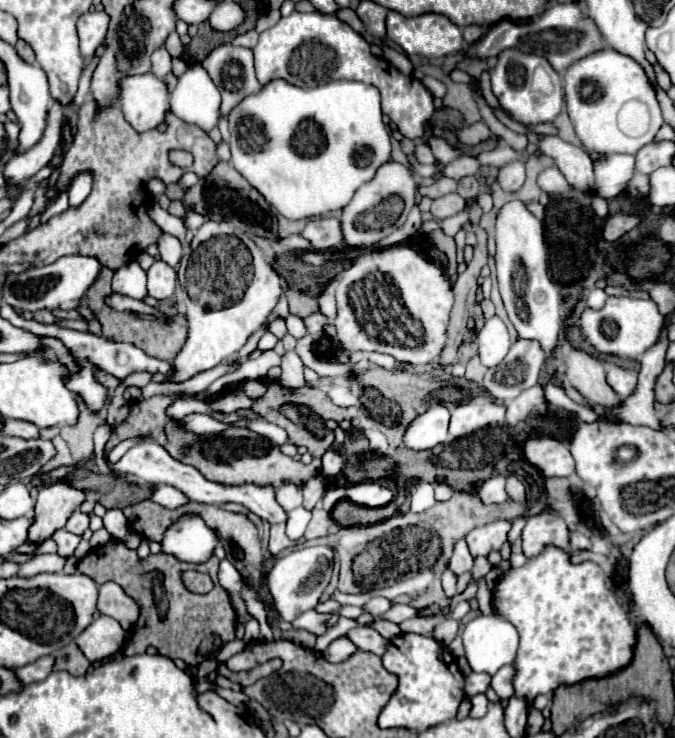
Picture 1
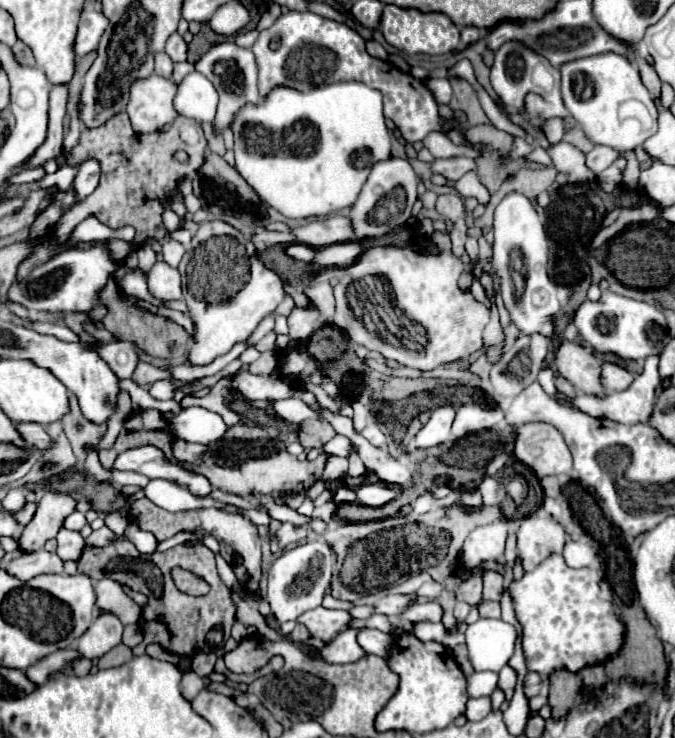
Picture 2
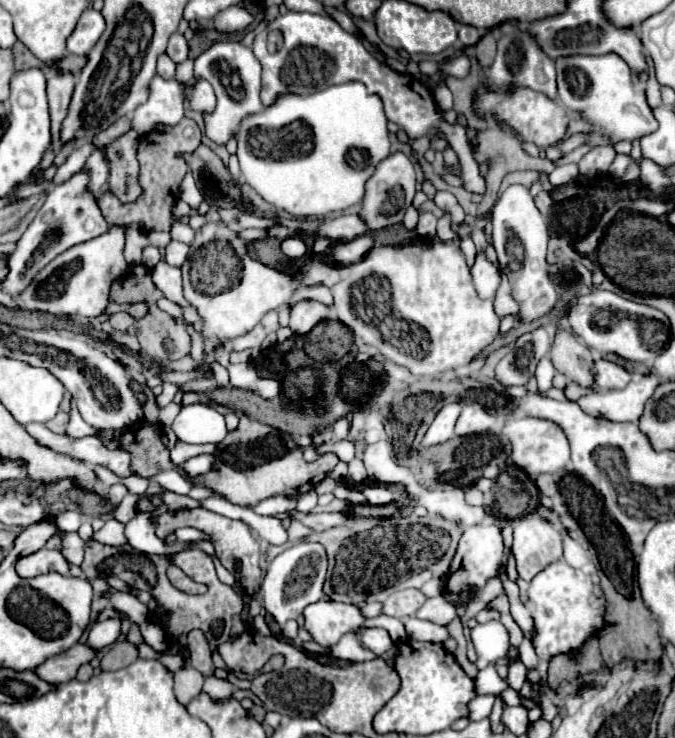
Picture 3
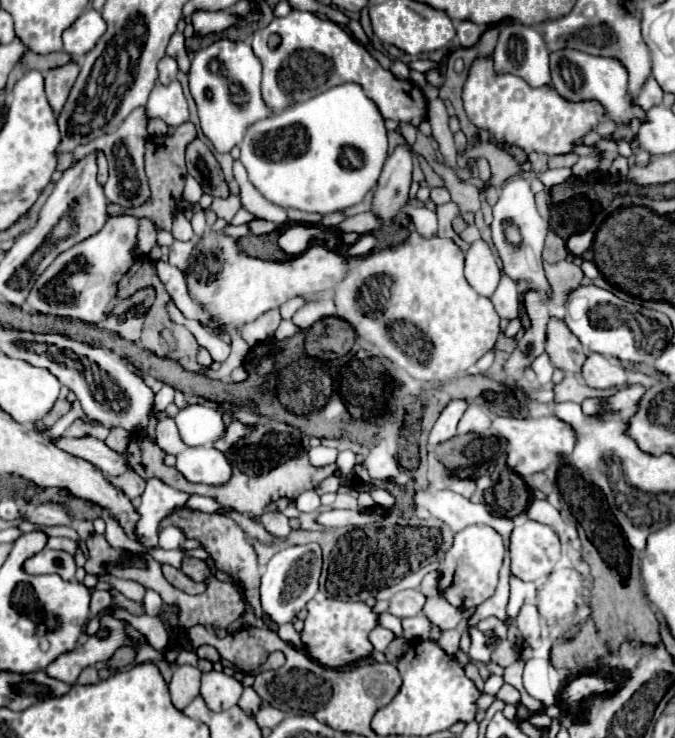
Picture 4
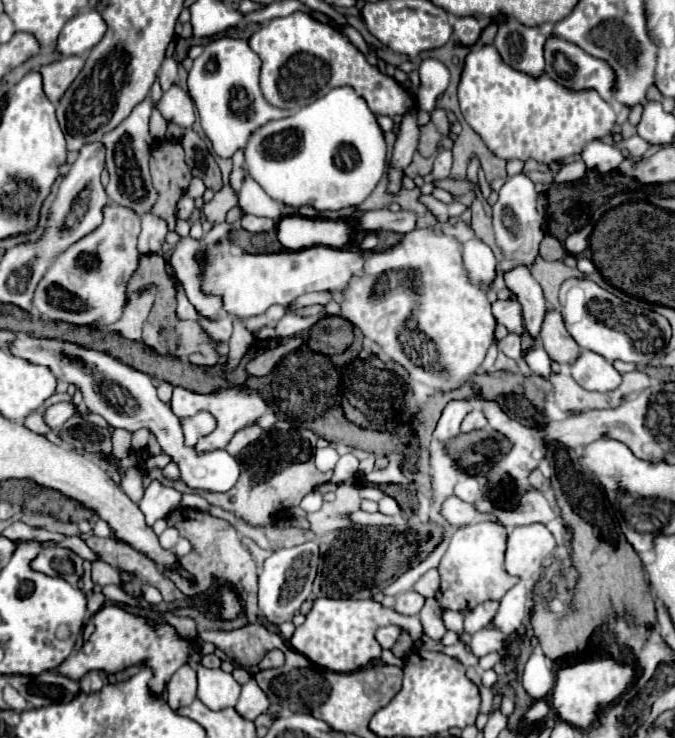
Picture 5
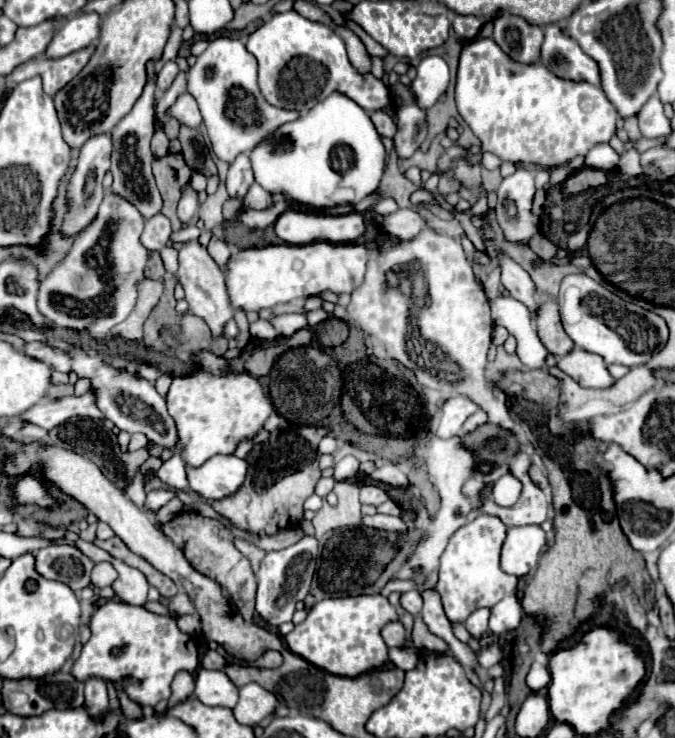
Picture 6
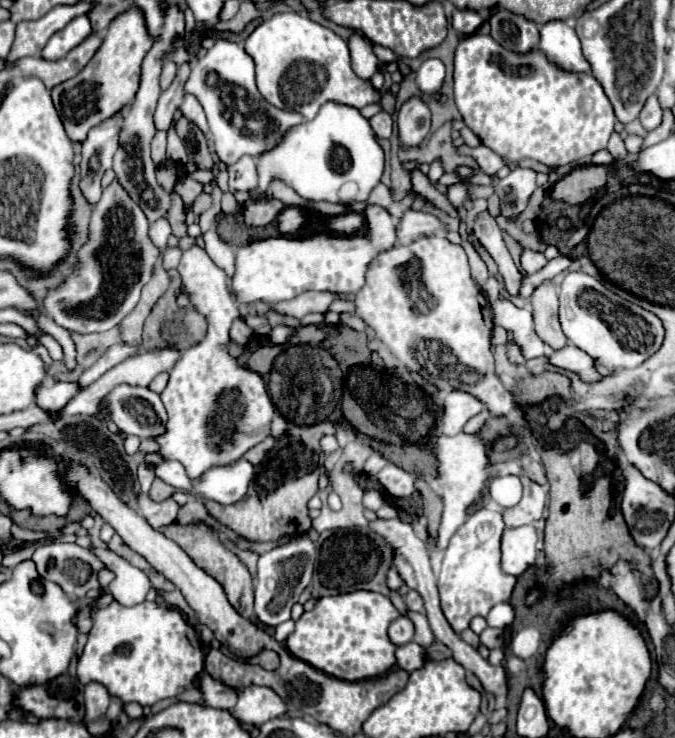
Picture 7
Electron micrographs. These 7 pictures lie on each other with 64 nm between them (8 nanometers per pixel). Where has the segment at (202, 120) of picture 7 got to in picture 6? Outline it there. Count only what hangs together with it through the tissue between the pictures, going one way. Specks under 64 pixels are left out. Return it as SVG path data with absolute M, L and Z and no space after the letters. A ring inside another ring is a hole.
M188 92L180 94L176 98L176 102L166 110L166 114L176 118L180 124L184 124L188 128L198 128L202 124L202 116L200 116L198 104L192 98L192 94L188 94Z

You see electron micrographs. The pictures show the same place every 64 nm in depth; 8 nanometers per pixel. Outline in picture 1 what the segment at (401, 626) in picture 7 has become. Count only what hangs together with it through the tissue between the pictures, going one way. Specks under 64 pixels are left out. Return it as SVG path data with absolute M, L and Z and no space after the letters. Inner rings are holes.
M362 626L362 628L352 628L344 634L358 650L366 650L366 652L372 652L372 654L378 654L382 656L386 646L390 644L386 638L382 638L374 628L368 628L368 626Z

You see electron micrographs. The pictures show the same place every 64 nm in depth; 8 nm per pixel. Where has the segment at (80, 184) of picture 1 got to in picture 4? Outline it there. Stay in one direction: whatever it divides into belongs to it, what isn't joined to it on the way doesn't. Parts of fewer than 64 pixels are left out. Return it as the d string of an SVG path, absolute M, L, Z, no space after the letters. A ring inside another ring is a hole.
M98 152L98 156L96 156L96 164L98 164L98 184L104 186L108 180L108 162L102 152Z

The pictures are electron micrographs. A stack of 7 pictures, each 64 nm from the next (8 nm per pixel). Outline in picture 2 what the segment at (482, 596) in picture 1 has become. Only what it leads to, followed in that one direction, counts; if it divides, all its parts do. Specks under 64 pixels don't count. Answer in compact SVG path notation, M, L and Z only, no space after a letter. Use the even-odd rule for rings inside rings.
M480 602L478 610L482 618L500 618L500 602Z

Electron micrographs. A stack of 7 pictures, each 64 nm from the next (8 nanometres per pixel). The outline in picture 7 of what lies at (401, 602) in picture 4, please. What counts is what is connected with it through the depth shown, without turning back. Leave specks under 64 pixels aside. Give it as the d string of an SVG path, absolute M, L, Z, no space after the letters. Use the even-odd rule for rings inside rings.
M410 590L410 592L404 596L404 602L406 602L408 610L412 610L412 612L422 612L422 610L424 610L422 598L420 598L420 594L418 594L416 590Z

